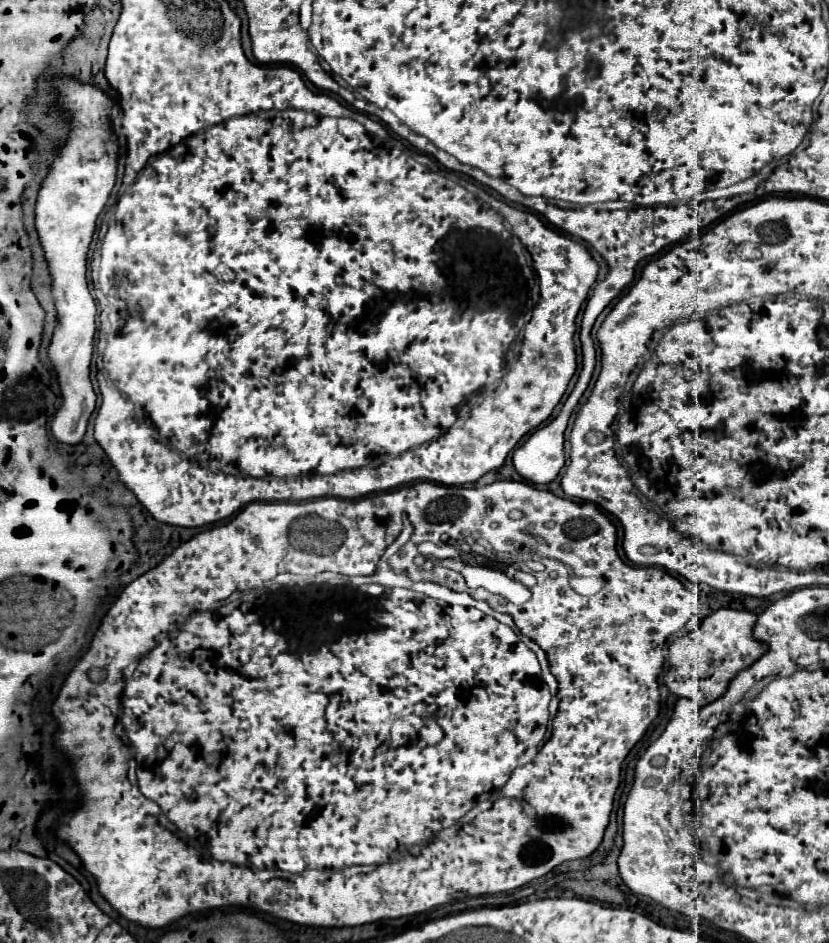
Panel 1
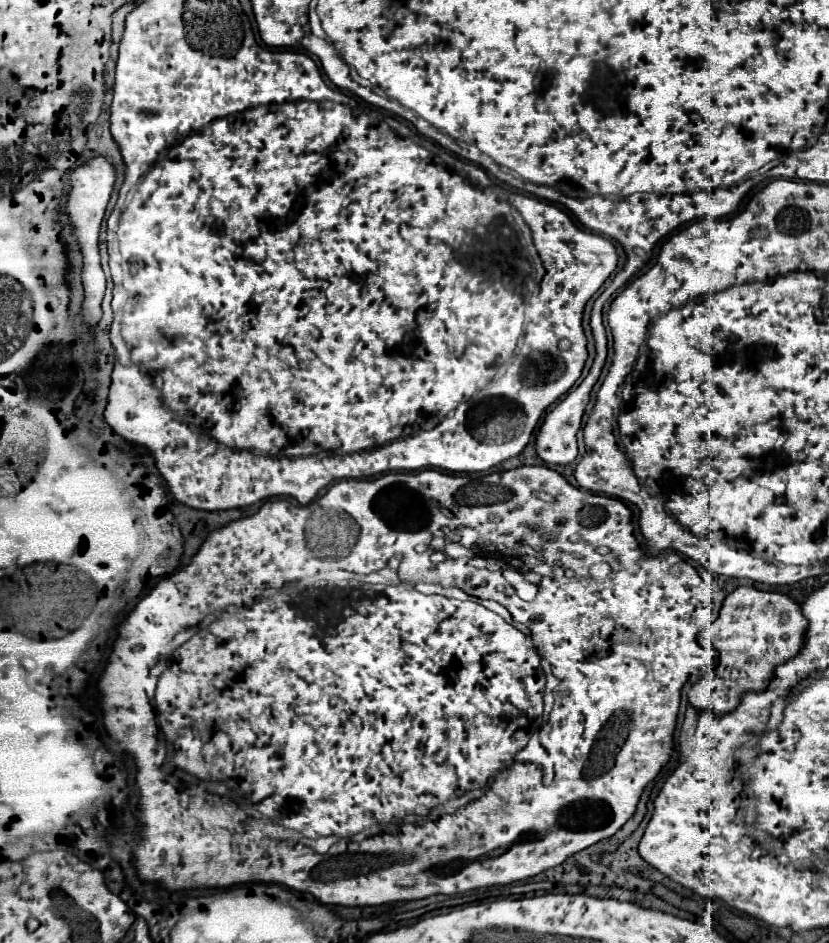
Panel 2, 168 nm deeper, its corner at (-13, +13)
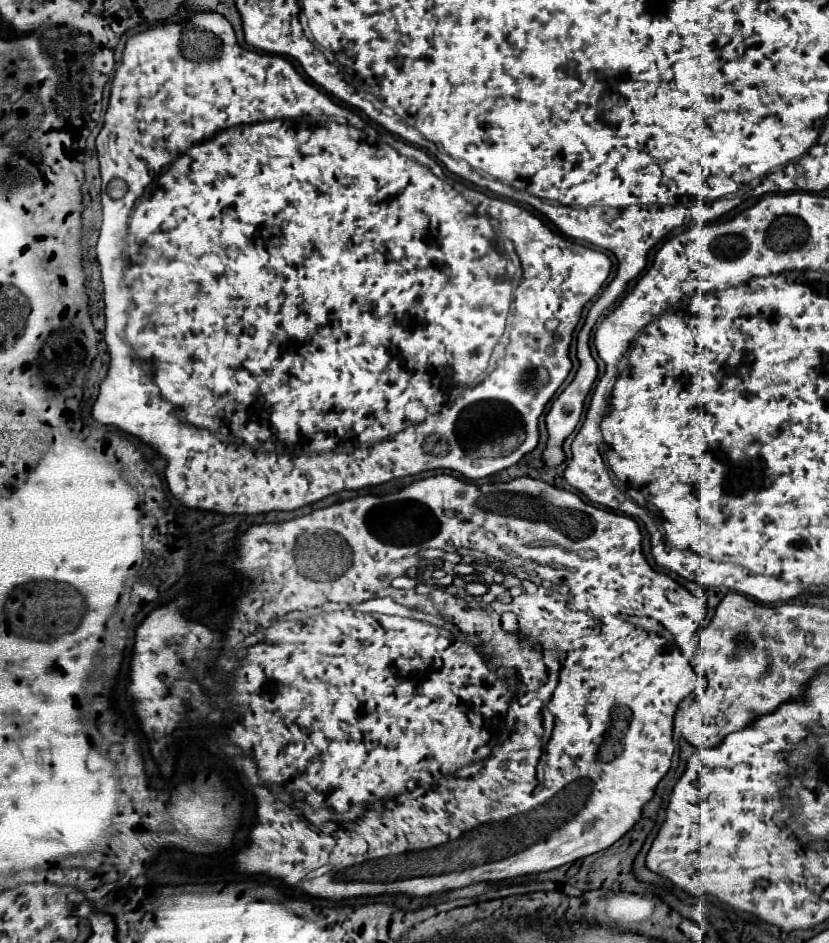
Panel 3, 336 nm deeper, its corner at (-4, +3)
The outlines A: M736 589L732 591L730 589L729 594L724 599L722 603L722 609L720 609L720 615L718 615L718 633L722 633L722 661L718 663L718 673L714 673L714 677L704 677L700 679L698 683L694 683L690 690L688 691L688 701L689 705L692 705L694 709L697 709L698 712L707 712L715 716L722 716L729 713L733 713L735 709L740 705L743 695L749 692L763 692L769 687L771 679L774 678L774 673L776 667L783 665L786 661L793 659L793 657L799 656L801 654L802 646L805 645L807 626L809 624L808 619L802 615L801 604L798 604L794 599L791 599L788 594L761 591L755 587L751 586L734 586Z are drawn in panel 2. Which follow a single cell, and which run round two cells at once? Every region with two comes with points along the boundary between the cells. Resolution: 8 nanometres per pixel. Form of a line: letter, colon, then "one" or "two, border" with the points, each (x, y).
A: one

